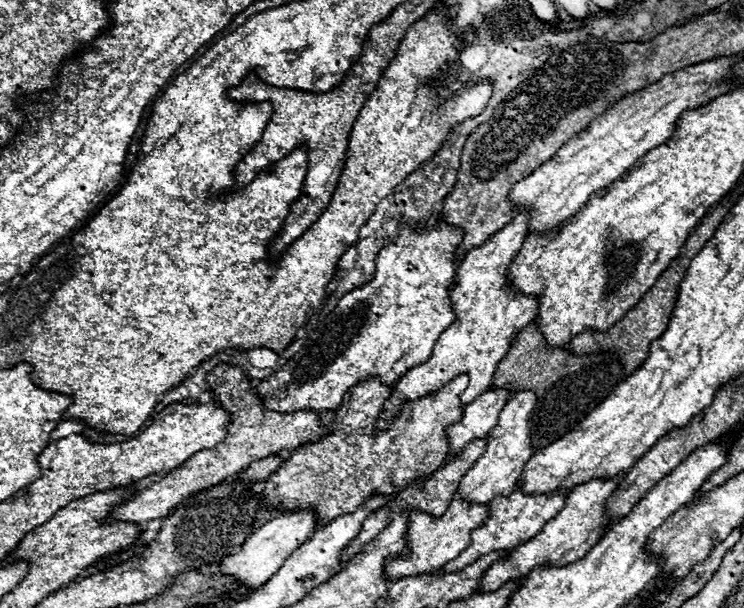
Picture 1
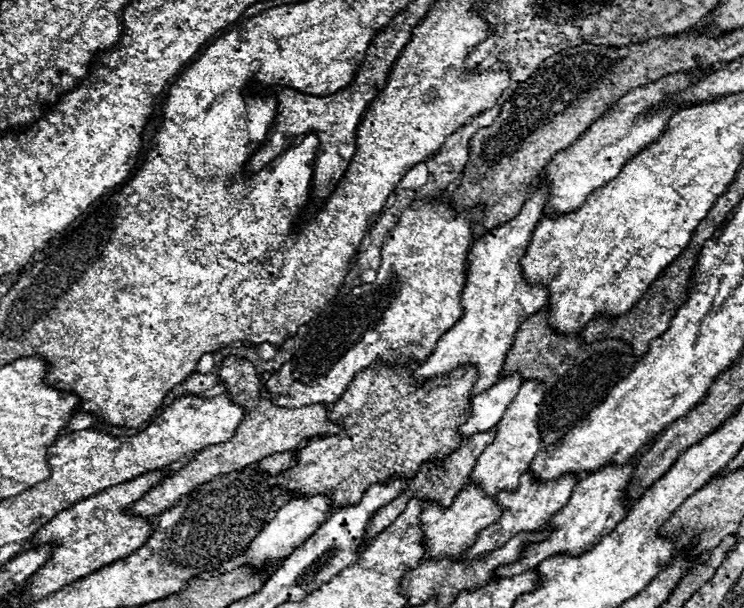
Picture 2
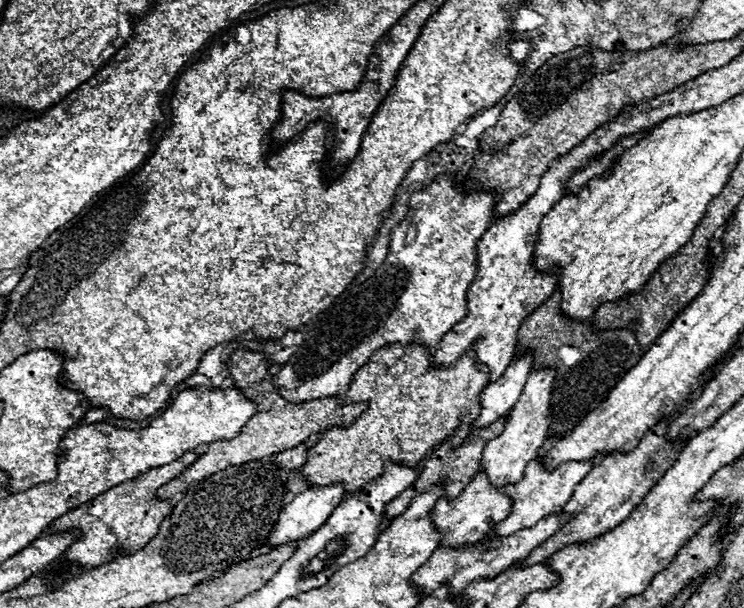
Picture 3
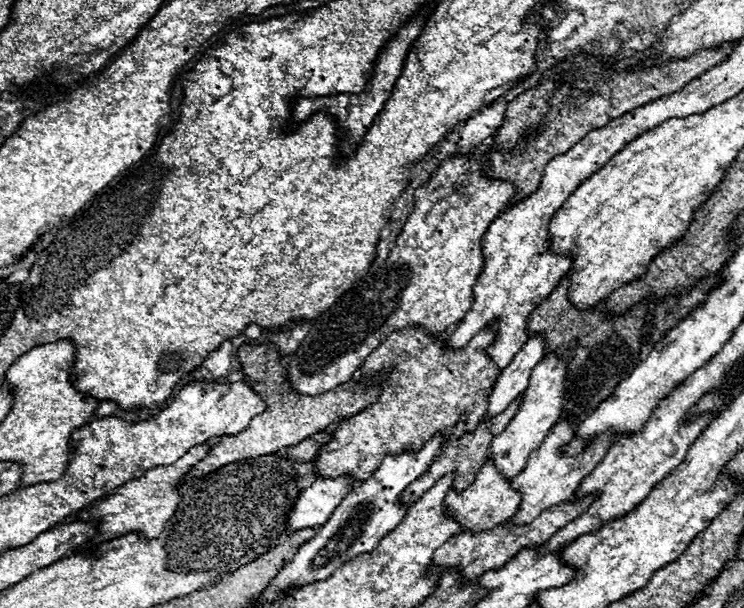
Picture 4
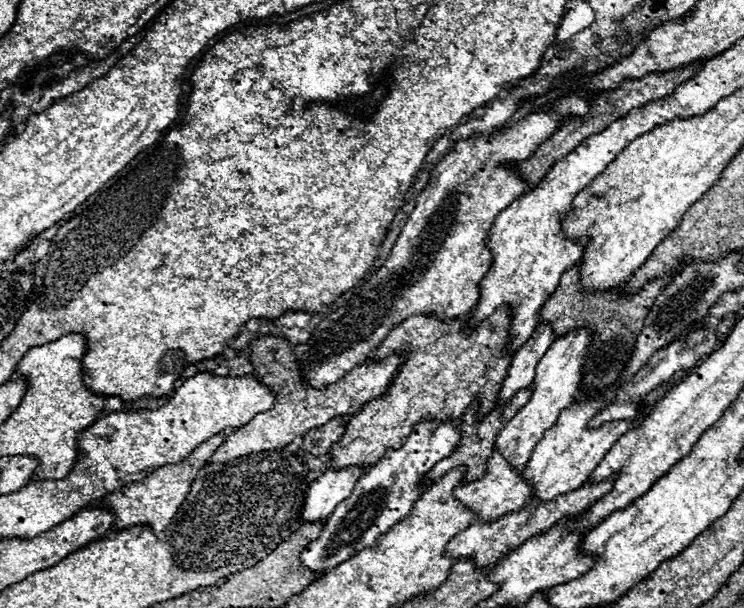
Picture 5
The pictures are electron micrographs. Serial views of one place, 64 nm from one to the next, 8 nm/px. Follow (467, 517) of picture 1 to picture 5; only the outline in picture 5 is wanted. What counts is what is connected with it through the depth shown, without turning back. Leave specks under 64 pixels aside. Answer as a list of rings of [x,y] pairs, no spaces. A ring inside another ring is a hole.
[[[494,450],[492,456],[488,458],[486,474],[470,484],[456,486],[454,498],[460,500],[460,504],[468,506],[468,510],[472,510],[476,514],[476,522],[494,522],[496,518],[504,518],[504,514],[508,514],[512,510],[520,510],[526,504],[530,492],[532,492],[532,488],[520,480],[520,472],[510,470],[506,460]]]

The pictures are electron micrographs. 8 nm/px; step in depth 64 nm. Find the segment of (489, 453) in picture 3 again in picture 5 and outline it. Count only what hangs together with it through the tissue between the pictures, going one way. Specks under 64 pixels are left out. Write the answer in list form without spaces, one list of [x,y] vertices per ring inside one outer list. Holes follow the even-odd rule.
[[[574,330],[570,334],[566,334],[564,338],[556,340],[548,352],[544,354],[544,358],[538,362],[536,366],[536,378],[532,382],[532,394],[530,400],[520,408],[520,412],[506,424],[506,428],[498,434],[494,446],[496,450],[508,458],[508,464],[514,470],[522,470],[528,460],[530,454],[534,450],[534,446],[544,438],[544,432],[558,420],[560,412],[572,402],[580,378],[582,378],[582,362],[584,362],[584,354],[590,346],[590,332],[588,330]]]

